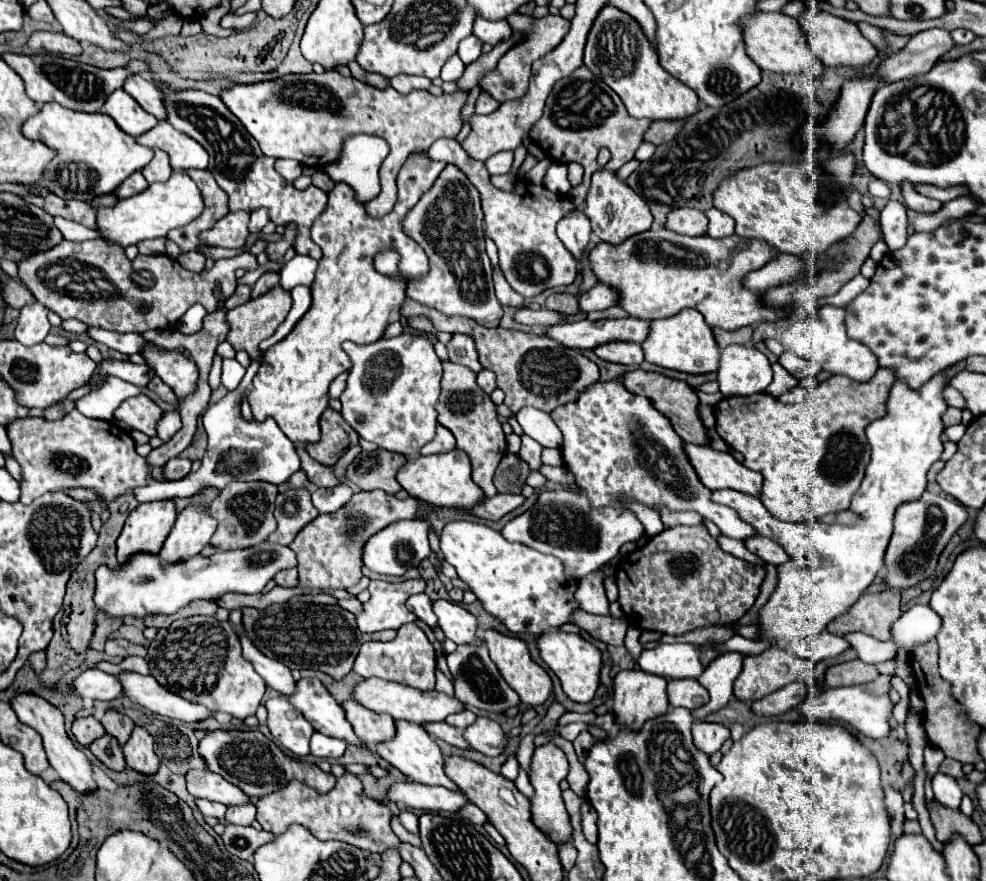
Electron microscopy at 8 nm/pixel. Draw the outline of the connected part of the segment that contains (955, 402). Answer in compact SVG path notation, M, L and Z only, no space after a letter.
M948 386L946 390L944 390L944 398L946 398L946 402L948 402L948 406L954 406L954 408L966 408L966 400L964 400L964 396L956 390L956 388L952 388L952 386Z

